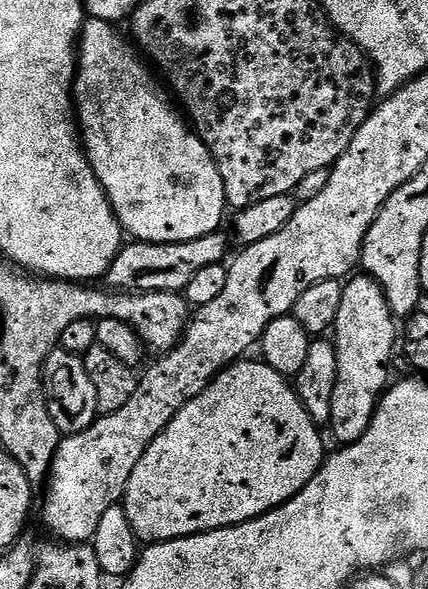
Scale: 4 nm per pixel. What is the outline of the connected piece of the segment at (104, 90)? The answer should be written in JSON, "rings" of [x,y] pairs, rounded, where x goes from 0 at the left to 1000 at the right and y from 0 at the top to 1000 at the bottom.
{"rings":[[[206,31],[180,75],[171,182],[180,190],[180,214],[203,272],[227,307],[245,321],[280,385],[308,407],[327,413],[430,413],[479,402],[523,384],[521,358],[528,360],[533,350],[516,294],[507,294],[507,280],[488,253],[465,238],[439,204],[400,183],[402,170],[374,136],[343,122],[346,109],[304,71],[297,75],[278,61],[278,51],[266,39]]]}

